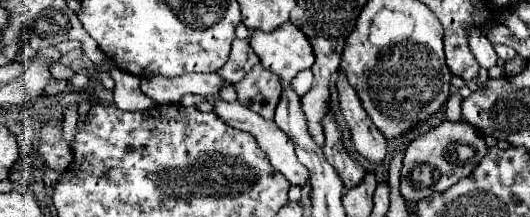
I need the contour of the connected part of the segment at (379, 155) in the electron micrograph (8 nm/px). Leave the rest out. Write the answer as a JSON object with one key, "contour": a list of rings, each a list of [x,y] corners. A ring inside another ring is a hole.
{"contour":[[[338,70],[338,98],[340,98],[340,110],[348,122],[348,130],[352,134],[352,144],[356,152],[366,158],[374,166],[382,166],[388,156],[388,142],[386,138],[372,126],[372,120],[368,120],[368,114],[364,112],[358,94],[348,84],[346,72]]]}

